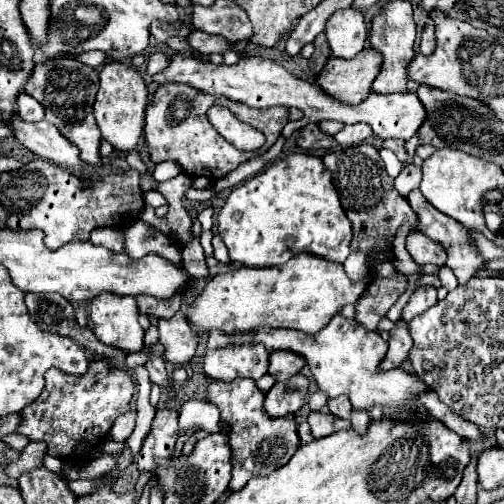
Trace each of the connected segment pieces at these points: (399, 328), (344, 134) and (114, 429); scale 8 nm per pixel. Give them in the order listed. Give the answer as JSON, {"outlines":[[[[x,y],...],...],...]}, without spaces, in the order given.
{"outlines":[[[[399,318],[395,322],[395,326],[389,334],[391,334],[389,336],[389,350],[383,358],[383,368],[385,370],[391,368],[391,366],[399,366],[407,358],[407,354],[413,346],[413,338],[409,334],[409,322],[405,322],[403,318]]],[[[351,124],[351,126],[345,126],[341,132],[337,132],[333,138],[341,146],[351,146],[351,144],[363,144],[371,136],[373,136],[371,126],[367,126],[367,124]]],[[[129,410],[127,416],[123,414],[123,418],[119,418],[119,420],[111,426],[109,438],[111,438],[113,442],[125,442],[125,440],[131,436],[133,428],[135,428],[135,410]]]]}

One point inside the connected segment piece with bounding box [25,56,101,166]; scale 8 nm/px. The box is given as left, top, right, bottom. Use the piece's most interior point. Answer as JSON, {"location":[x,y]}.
{"location":[66,88]}

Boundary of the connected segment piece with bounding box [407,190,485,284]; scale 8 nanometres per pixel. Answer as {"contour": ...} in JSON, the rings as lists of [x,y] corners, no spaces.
{"contour":[[[411,190],[407,200],[419,214],[419,230],[447,246],[447,266],[455,272],[459,284],[465,284],[475,270],[485,264],[485,260],[469,242],[469,230],[435,210],[419,190]]]}

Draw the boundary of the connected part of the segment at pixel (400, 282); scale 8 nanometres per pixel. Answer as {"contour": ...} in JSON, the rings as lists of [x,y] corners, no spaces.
{"contour":[[[405,276],[381,278],[375,280],[367,292],[355,302],[355,320],[365,328],[375,332],[379,320],[387,314],[387,310],[397,302],[397,298],[407,290]]]}

